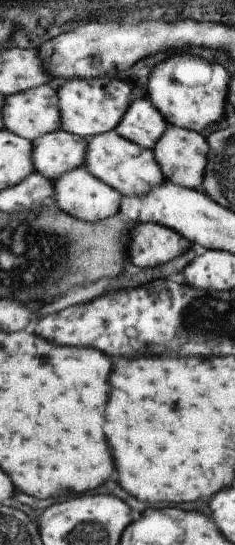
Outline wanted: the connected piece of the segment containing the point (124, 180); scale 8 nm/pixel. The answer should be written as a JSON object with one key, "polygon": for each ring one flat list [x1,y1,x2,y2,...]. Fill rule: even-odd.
{"polygon":[[115,130,93,136,89,141,86,147,86,165,83,167,102,182,120,191,123,196,148,194,152,188,167,181,151,150,122,138]]}

